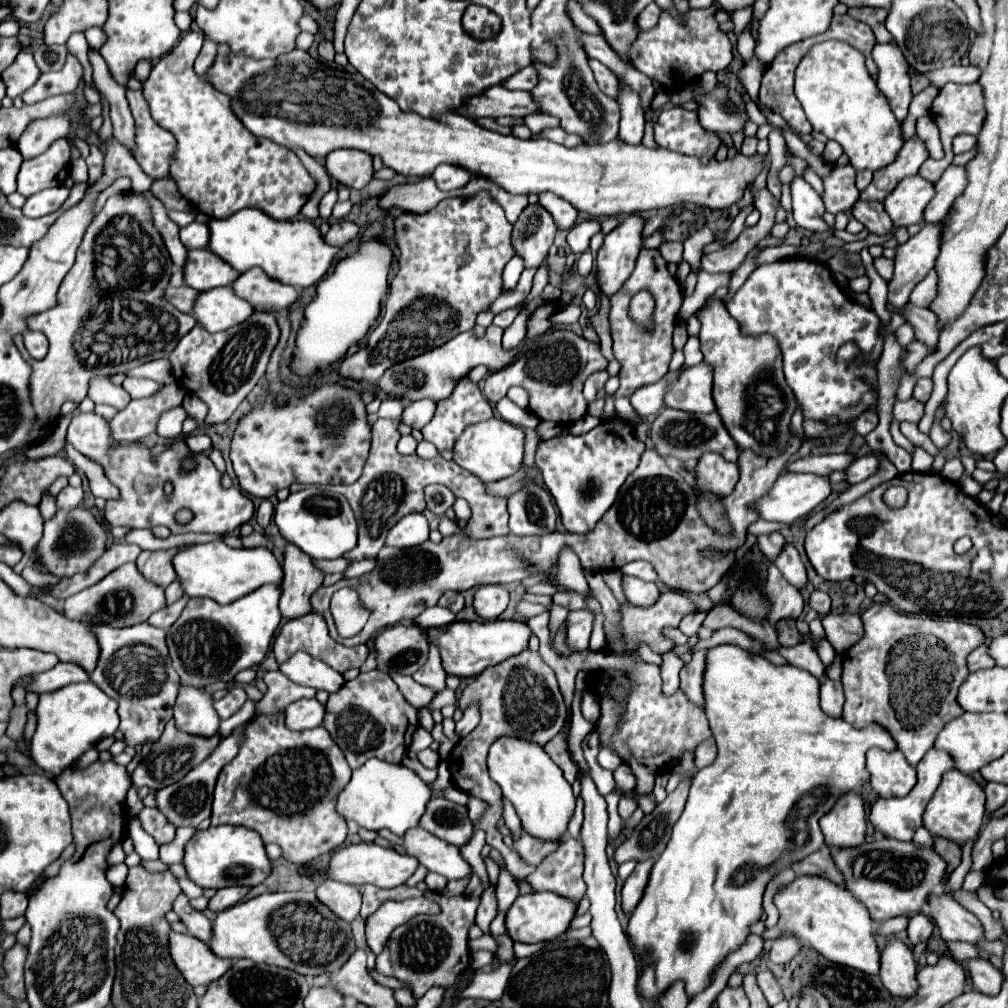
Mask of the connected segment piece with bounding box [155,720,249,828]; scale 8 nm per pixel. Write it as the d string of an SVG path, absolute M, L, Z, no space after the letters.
M249 720L235 728L227 738L221 740L221 744L213 750L213 754L209 758L205 758L205 762L201 762L197 768L193 768L183 780L175 782L173 786L165 786L161 790L155 792L155 802L157 802L157 810L169 820L169 822L175 822L175 826L193 826L197 828L201 820L209 818L211 816L211 796L213 796L213 788L215 788L215 780L221 772L221 768L225 764L229 764L229 760L233 760L239 752L239 746L243 744L243 732L247 728Z

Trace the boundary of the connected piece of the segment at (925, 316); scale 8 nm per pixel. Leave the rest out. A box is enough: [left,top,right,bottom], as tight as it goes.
[887,302,939,346]

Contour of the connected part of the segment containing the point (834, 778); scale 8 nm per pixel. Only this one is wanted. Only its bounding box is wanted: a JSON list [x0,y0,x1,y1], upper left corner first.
[627,644,895,1004]

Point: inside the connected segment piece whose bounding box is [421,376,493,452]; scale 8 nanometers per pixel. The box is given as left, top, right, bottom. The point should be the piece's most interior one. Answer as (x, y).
(467, 405)

